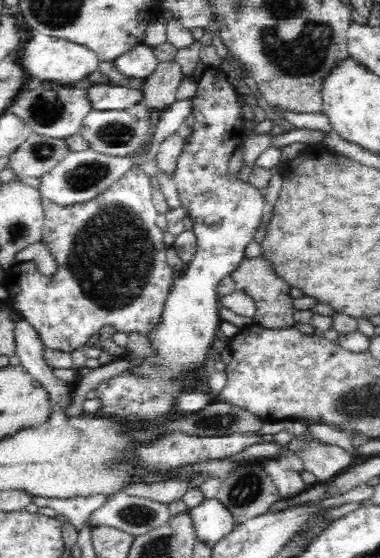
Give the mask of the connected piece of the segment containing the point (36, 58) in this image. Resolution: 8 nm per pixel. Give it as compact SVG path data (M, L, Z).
M32 33L32 38L22 49L20 65L24 67L24 71L28 71L32 77L37 77L42 82L51 81L76 86L86 82L86 78L97 70L98 62L98 56L85 45L62 37L52 37L50 34Z

